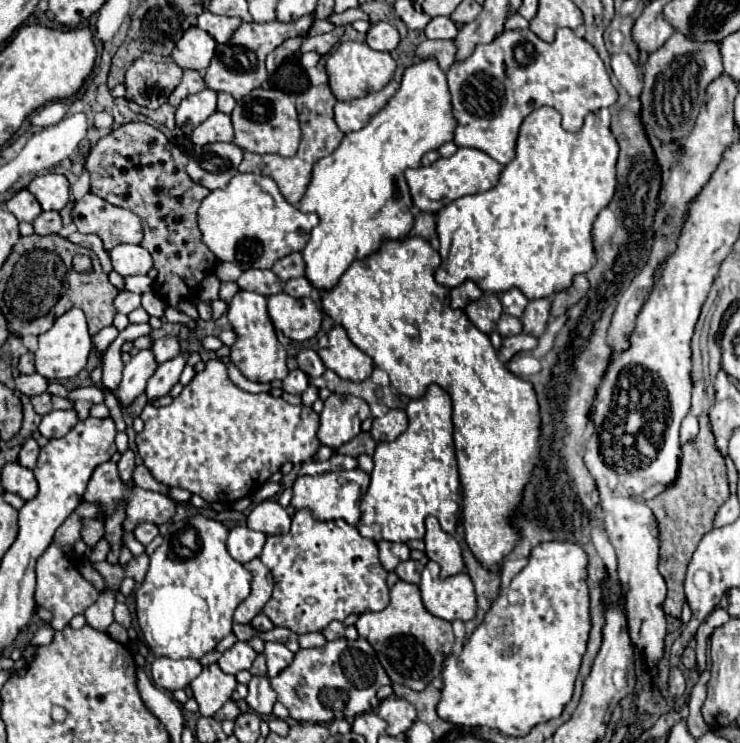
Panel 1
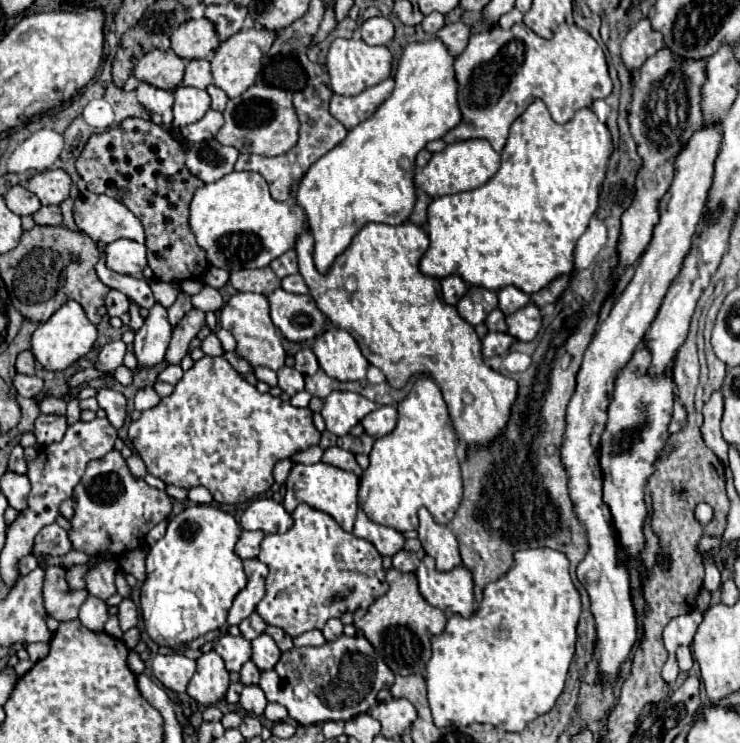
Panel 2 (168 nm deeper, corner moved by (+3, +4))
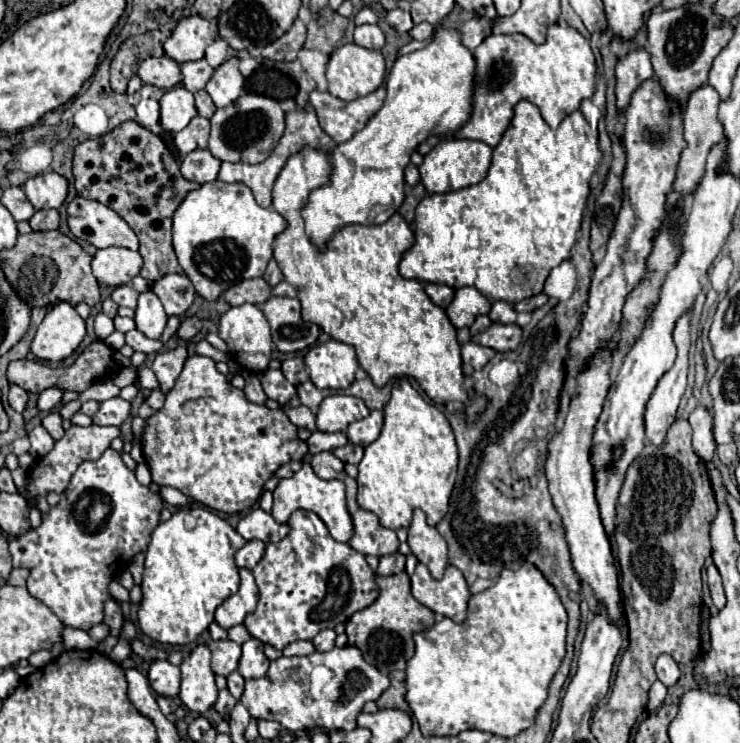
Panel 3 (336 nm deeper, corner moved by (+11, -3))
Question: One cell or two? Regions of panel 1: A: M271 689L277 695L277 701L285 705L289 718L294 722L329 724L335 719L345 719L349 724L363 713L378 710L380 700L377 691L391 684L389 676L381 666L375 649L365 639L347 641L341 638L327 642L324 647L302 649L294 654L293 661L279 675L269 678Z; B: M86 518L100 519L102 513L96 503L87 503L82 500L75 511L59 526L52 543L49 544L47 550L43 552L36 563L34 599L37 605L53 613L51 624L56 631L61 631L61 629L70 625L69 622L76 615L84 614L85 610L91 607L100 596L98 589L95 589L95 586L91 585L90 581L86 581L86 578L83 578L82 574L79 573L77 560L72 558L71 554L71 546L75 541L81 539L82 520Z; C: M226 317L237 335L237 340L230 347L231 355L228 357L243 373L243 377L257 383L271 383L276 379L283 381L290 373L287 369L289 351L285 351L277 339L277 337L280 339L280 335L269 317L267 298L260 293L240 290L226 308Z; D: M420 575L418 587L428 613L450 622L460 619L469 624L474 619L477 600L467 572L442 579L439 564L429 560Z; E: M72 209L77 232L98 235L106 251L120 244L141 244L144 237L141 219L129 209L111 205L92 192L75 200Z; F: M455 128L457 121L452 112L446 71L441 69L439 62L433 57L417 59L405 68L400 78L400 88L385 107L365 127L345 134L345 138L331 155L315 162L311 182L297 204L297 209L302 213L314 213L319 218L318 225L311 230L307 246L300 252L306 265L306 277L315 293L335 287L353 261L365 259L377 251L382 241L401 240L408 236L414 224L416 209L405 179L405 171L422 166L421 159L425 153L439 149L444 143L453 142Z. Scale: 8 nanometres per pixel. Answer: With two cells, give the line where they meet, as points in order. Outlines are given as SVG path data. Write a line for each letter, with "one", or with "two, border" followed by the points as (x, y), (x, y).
A: one
B: one
C: one
D: one
E: one
F: one

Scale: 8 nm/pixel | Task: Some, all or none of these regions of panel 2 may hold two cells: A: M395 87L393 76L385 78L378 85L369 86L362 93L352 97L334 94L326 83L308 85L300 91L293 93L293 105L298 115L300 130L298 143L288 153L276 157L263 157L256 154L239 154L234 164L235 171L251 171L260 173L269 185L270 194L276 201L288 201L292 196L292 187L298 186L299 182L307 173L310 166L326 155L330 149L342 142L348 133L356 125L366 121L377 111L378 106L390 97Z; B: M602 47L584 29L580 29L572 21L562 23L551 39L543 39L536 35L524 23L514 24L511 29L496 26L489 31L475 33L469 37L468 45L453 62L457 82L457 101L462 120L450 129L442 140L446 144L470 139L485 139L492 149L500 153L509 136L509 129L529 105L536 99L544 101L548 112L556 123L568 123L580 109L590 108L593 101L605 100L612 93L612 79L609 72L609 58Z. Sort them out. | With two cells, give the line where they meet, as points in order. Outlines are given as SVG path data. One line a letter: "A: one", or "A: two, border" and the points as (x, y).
A: two, border (334, 94), (328, 103), (329, 112), (347, 130)
B: one

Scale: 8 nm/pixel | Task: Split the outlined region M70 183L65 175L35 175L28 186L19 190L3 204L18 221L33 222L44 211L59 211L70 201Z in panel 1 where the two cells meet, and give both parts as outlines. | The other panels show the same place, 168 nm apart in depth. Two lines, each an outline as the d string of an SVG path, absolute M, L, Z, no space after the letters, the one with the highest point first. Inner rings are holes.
M47 173L35 175L26 189L35 196L44 211L59 211L70 201L70 183L65 175Z
M26 188L19 190L17 194L11 196L3 206L4 209L7 209L7 212L13 213L20 222L33 222L43 212L39 201Z

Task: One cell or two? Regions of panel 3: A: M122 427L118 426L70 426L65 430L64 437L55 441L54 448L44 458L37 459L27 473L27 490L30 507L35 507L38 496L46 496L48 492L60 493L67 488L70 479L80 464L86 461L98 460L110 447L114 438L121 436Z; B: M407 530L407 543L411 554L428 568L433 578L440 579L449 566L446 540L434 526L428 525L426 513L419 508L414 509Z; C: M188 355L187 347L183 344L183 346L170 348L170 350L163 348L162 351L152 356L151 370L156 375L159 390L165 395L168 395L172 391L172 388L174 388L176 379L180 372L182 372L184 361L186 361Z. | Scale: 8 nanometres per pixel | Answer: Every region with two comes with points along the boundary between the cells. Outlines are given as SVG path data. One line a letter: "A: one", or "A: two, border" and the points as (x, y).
A: one
B: one
C: one

